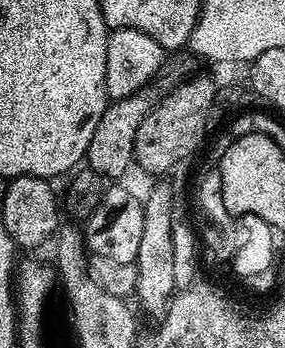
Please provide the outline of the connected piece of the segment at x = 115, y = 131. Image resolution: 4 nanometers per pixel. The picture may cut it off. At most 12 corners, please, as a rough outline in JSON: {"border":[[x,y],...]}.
{"border":[[160,74],[108,103],[85,157],[115,182],[133,168],[143,117],[180,83]]}

